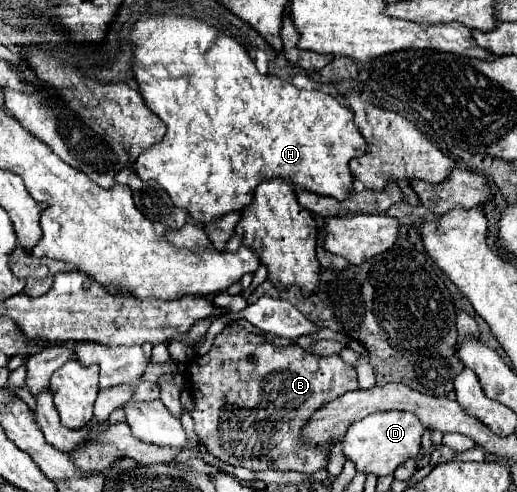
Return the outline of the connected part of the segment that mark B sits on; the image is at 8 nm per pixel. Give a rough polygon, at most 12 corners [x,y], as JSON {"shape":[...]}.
{"shape":[[237,324],[189,362],[209,454],[325,470],[307,418],[355,368]]}

